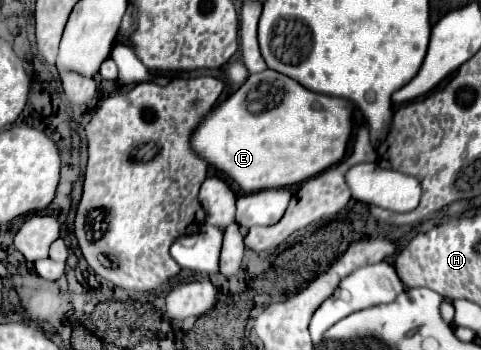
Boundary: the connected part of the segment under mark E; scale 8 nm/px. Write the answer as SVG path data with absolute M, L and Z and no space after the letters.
M267 68L259 74L249 74L245 84L237 92L233 92L229 98L225 98L205 114L197 130L191 132L191 150L201 160L205 160L209 168L219 170L223 176L235 182L243 194L253 194L267 188L285 188L299 184L341 162L351 132L351 110L351 102L311 92L289 76Z

